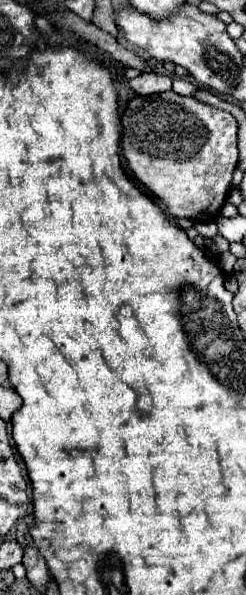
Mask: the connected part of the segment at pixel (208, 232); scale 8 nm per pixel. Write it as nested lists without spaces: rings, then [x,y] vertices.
[[[195,221],[193,227],[198,230],[200,235],[208,239],[212,239],[218,234],[217,225],[215,222],[197,223]]]

